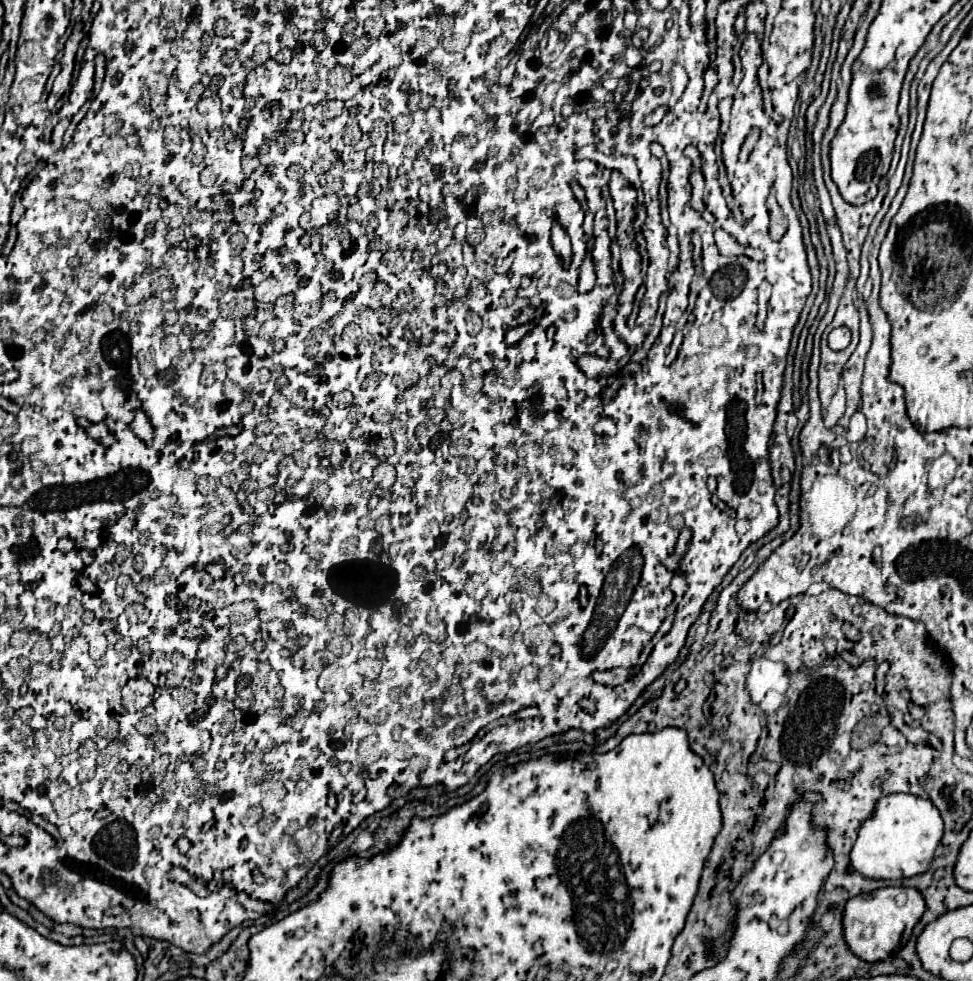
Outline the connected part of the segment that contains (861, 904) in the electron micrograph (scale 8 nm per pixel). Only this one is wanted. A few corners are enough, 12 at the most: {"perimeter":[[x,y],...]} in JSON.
{"perimeter":[[886,886],[846,902],[844,940],[866,962],[886,960],[926,904]]}

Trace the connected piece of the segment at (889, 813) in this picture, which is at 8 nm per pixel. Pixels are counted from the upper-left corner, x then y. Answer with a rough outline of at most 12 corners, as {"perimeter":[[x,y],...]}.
{"perimeter":[[882,796],[850,862],[866,878],[916,876],[944,824],[930,800]]}

